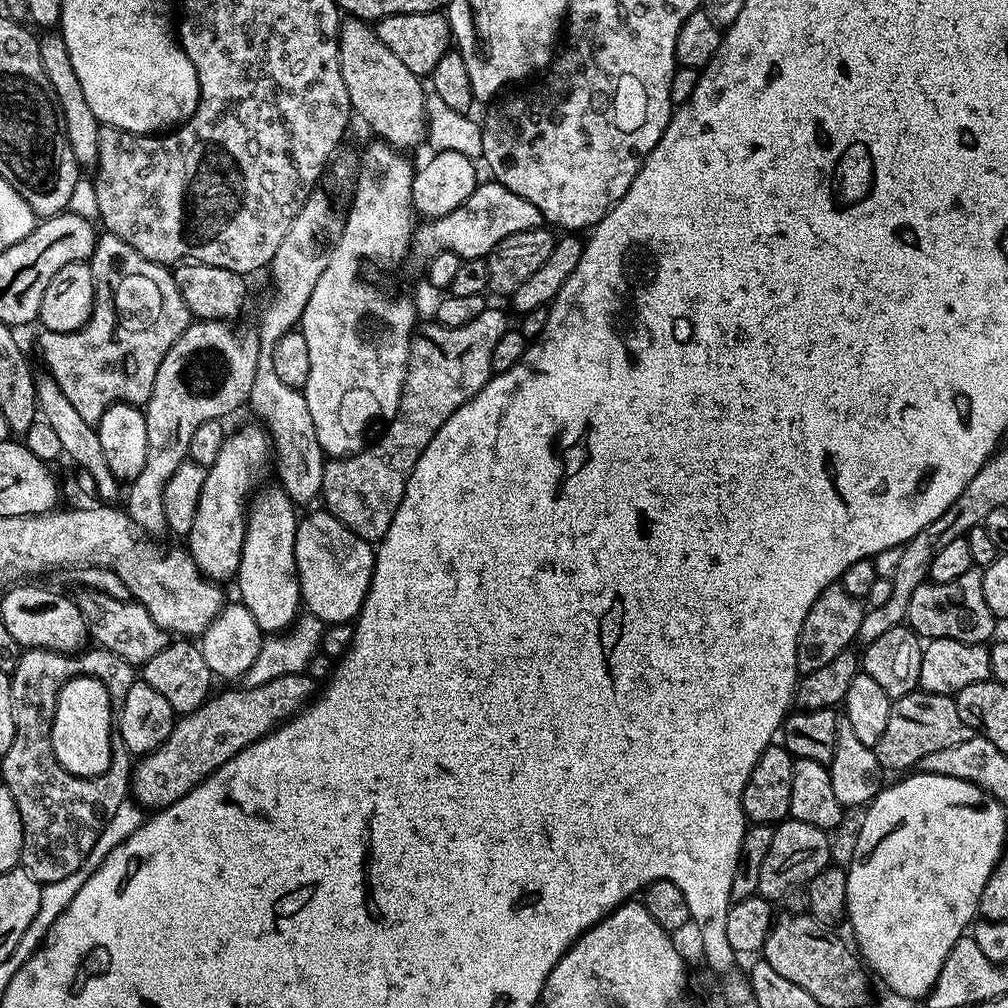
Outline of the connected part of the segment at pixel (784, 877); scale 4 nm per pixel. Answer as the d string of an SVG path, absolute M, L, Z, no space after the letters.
M793 820L780 821L773 827L770 850L761 862L758 871L756 891L765 900L779 902L783 896L791 894L795 888L803 889L823 868L829 867L832 860L832 844L828 841L829 833L818 826L810 826L810 822Z

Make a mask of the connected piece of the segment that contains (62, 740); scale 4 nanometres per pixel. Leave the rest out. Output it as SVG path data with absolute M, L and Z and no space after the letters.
M75 676L63 684L56 696L55 716L51 720L51 748L57 762L68 772L78 777L101 776L109 768L112 757L114 709L105 684L92 676Z

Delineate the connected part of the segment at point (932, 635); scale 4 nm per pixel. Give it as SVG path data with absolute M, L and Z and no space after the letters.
M973 566L962 574L962 578L954 578L954 582L928 580L918 586L910 598L907 627L925 641L950 638L967 644L987 645L993 639L992 631L998 620L990 606L986 606L986 597L982 595L983 577L984 569Z

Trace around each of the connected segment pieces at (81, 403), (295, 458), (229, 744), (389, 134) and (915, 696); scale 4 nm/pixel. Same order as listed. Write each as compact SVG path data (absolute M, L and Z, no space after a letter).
M113 232L97 235L90 263L96 291L90 318L77 332L41 331L40 352L48 367L45 368L47 375L56 381L74 410L78 410L88 424L95 426L112 404L147 404L154 390L154 374L158 374L158 366L162 366L166 350L174 346L178 337L193 323L194 317L186 302L182 302L175 275L165 265L142 258L138 250L122 242L122 238Z
M323 190L312 192L306 198L302 210L298 210L298 218L290 222L286 238L282 238L282 243L278 245L278 254L274 254L272 259L272 297L260 316L258 327L260 353L248 404L256 411L255 419L268 433L274 453L274 472L280 475L279 487L297 506L308 504L320 496L326 457L322 446L318 446L318 434L314 430L310 406L306 406L303 391L286 386L286 382L282 382L274 371L274 346L278 346L278 342L299 325L306 302L310 302L310 294L314 294L314 286L318 278L322 278L322 270L326 270L330 245L339 236L341 223L341 213L336 213L335 206L328 201Z
M307 671L282 674L253 688L225 688L228 688L225 692L217 691L209 696L198 710L183 713L157 748L139 757L132 769L130 796L141 808L163 810L178 802L206 777L225 767L234 754L280 727L285 720L291 720L297 712L305 711L318 692L317 681Z
M357 16L341 19L338 34L338 54L342 66L342 82L350 94L353 113L368 123L373 137L392 148L409 150L423 145L428 131L428 115L424 109L426 91L421 77L415 76L406 65L376 37L375 27Z
M917 690L893 699L890 722L886 722L886 730L882 738L878 738L874 751L884 769L912 770L922 758L926 758L926 754L934 754L934 750L946 750L946 746L958 746L958 742L966 742L973 734L973 728L962 722L962 714L958 714L953 697Z

